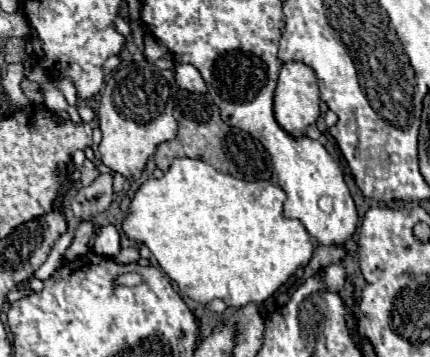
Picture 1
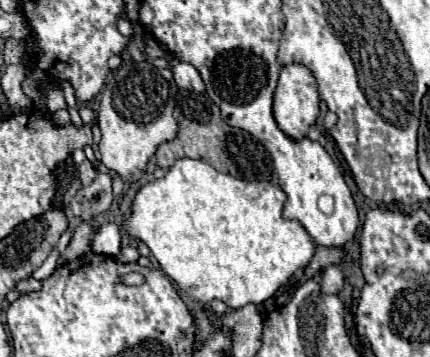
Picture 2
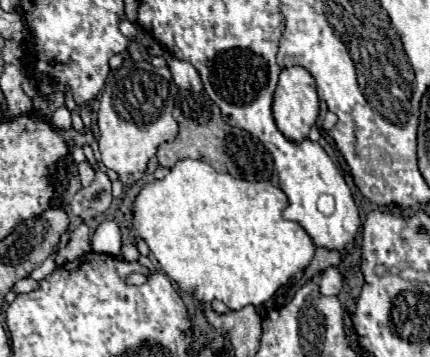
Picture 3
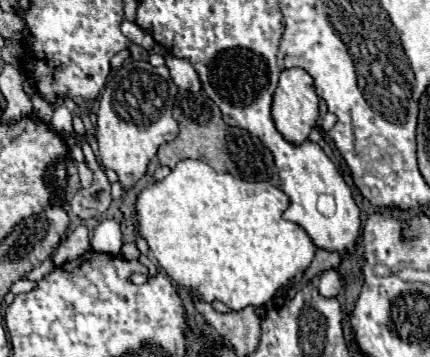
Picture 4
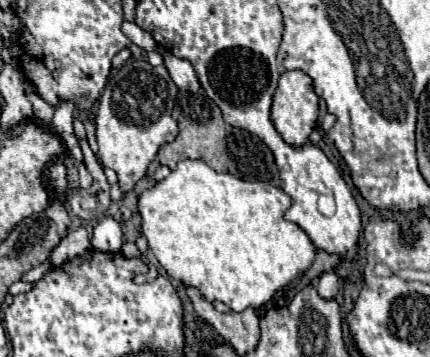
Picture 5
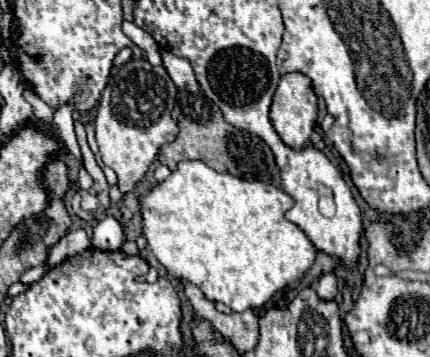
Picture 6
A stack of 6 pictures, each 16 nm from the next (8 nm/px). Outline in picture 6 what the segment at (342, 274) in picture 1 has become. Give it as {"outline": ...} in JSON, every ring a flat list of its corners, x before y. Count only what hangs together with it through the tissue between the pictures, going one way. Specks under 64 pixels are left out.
{"outline":[[334,272,324,274,324,276,314,284,314,288,316,288,316,292,318,292,320,298,324,298,324,300,332,300,332,298,336,296,336,292,338,292,336,274,334,274]]}

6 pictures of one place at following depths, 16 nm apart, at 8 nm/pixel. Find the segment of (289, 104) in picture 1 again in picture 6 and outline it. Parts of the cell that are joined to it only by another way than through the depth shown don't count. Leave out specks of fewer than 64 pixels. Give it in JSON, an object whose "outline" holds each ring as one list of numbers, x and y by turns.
{"outline":[[288,72,280,76,280,84,276,88,272,108,270,108,270,120,280,134,280,138,290,146,290,148,304,148,310,142,310,134,314,130,318,116,318,98,312,90,312,80,304,76,302,72]]}

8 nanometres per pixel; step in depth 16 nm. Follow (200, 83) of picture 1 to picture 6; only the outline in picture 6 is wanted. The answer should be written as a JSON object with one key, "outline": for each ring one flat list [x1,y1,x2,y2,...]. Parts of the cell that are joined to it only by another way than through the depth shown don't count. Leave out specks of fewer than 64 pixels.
{"outline":[[162,52,162,60,164,60,164,66,166,66,170,78,174,80,174,84,176,84,180,90,196,92,196,90,200,88,196,76,194,76,192,64,190,64,188,60,178,58,178,56,174,56,172,52]]}

